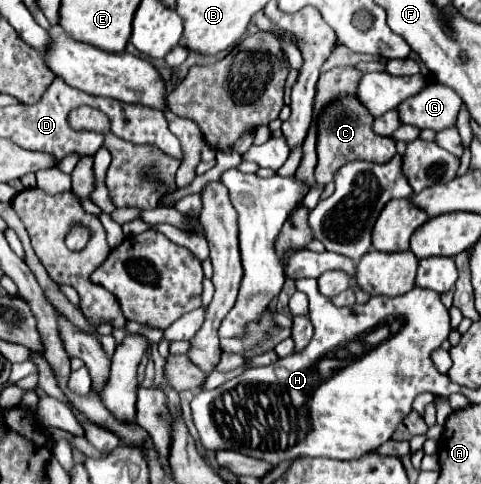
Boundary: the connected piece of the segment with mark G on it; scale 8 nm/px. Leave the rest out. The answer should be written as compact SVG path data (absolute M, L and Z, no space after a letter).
M429 83L415 97L409 97L397 107L399 121L403 125L433 129L437 133L455 125L461 103L461 97L451 87Z

